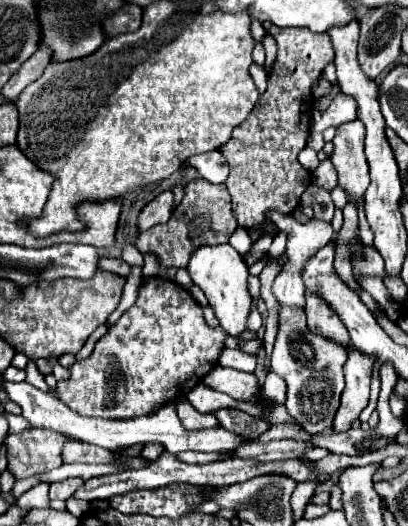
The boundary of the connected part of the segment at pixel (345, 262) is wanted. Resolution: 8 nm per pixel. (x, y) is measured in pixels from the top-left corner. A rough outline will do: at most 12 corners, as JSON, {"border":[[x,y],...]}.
{"border":[[338,244],[334,268],[338,274],[358,290],[350,268],[348,244]]}

